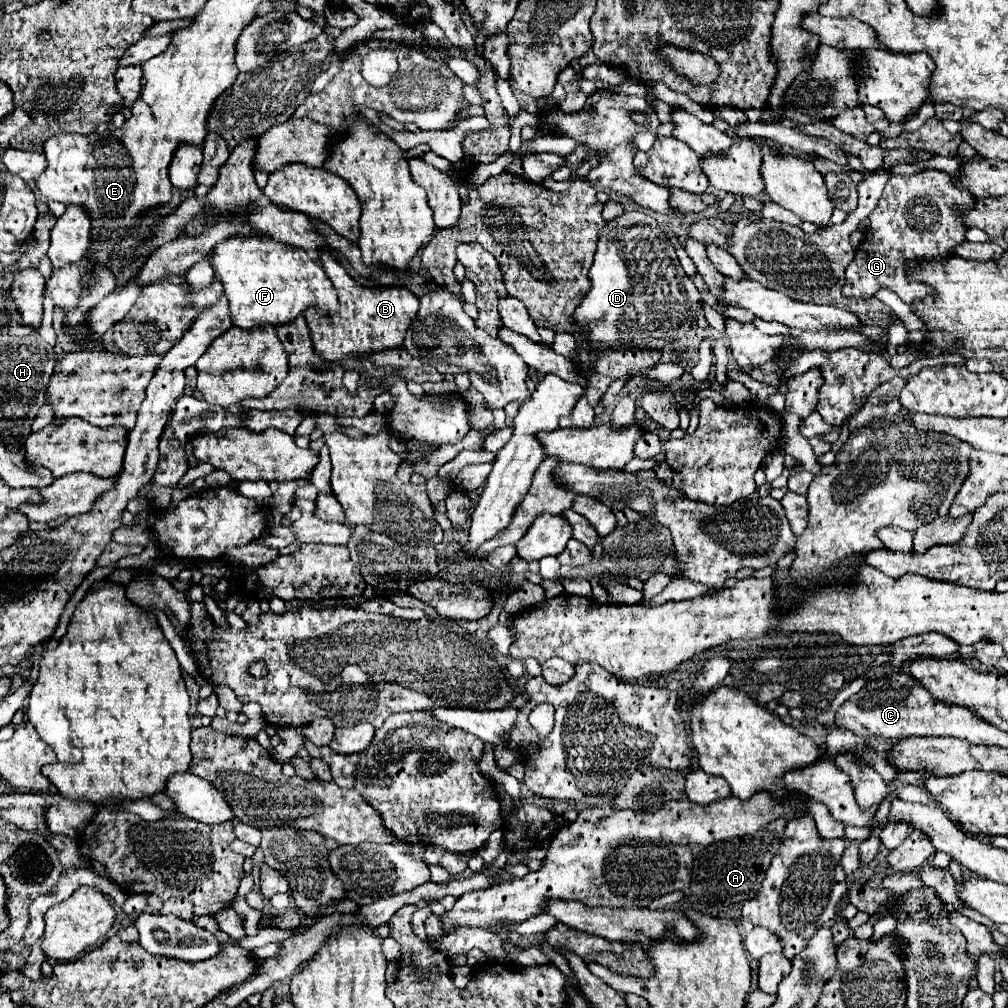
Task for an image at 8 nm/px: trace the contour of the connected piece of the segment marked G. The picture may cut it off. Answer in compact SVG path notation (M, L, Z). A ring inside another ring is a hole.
M927 168L913 176L891 176L879 198L879 204L869 214L869 238L857 248L853 262L847 266L843 296L871 298L887 288L905 304L913 304L935 290L919 280L907 278L907 268L923 260L947 260L955 256L955 248L965 240L967 224L963 224L965 208L973 208L975 196L953 184L953 178L941 170Z

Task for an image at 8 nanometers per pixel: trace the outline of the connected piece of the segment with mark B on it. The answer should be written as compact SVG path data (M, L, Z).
M323 256L321 266L339 294L341 310L335 316L323 318L319 318L319 314L313 308L305 312L313 350L325 362L341 362L345 358L357 358L361 354L373 354L387 348L401 348L405 332L417 316L419 298L407 288L399 286L363 288L361 284L355 284L355 280L351 280L351 276L347 276L347 272L343 272L343 268L339 268L339 264L335 264L335 260L331 260L329 256Z

